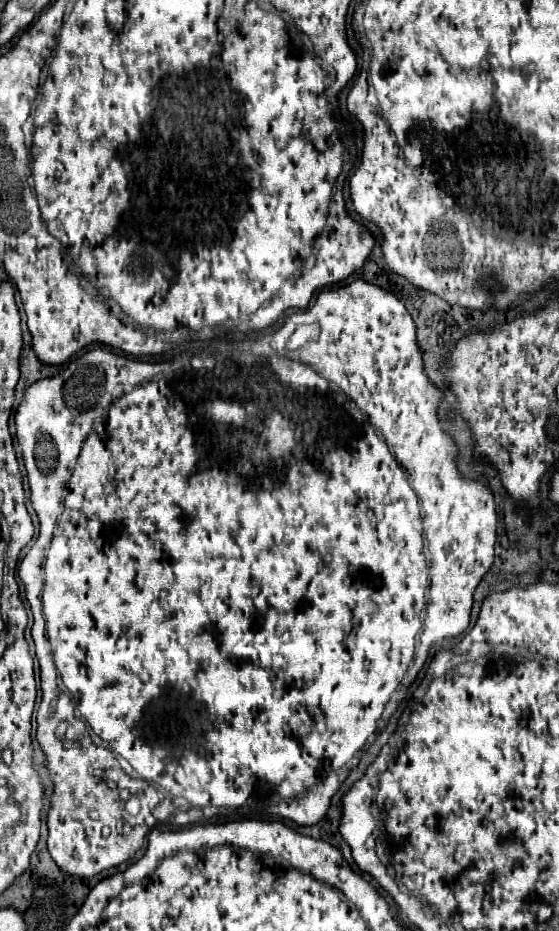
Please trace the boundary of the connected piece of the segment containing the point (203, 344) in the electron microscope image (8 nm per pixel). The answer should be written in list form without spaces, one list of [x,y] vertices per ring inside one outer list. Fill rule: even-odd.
[[[358,279],[358,281],[352,281],[352,283],[348,283],[348,285],[342,285],[342,287],[336,287],[336,289],[334,289],[334,288],[333,288],[333,284],[335,284],[335,283],[332,283],[332,285],[324,285],[324,286],[332,286],[332,288],[331,288],[331,287],[320,287],[320,289],[316,289],[316,291],[314,291],[314,293],[312,293],[312,294],[313,294],[313,307],[311,307],[311,306],[310,306],[310,307],[309,307],[309,303],[308,303],[308,307],[306,307],[306,309],[294,309],[294,308],[290,308],[290,309],[288,309],[288,310],[286,310],[286,311],[284,311],[284,313],[282,313],[282,315],[280,315],[280,317],[278,317],[278,319],[276,319],[276,322],[275,322],[275,323],[272,323],[272,325],[270,325],[270,326],[268,326],[268,327],[264,327],[264,329],[260,329],[260,330],[258,330],[258,329],[257,329],[257,328],[256,328],[256,331],[248,331],[248,333],[244,333],[244,331],[240,331],[240,329],[238,329],[238,325],[236,325],[236,323],[234,323],[234,321],[240,321],[240,317],[236,317],[236,319],[226,319],[226,321],[222,321],[222,323],[216,323],[216,325],[215,325],[215,327],[213,327],[213,333],[214,333],[214,334],[215,334],[215,335],[214,335],[214,338],[215,338],[215,339],[213,339],[213,338],[212,338],[212,340],[209,340],[209,341],[205,341],[205,340],[204,340],[204,341],[195,341],[195,342],[194,342],[194,341],[193,341],[193,342],[189,342],[189,343],[185,343],[185,345],[184,345],[184,350],[185,350],[185,349],[188,349],[188,348],[189,348],[189,357],[190,357],[190,358],[189,358],[189,359],[186,359],[186,361],[184,361],[184,365],[178,365],[178,367],[176,367],[176,369],[170,369],[170,371],[166,371],[166,372],[165,372],[165,370],[167,370],[167,368],[168,368],[168,367],[162,367],[162,364],[152,364],[152,363],[148,363],[148,362],[142,362],[142,361],[130,361],[130,359],[126,359],[126,357],[122,357],[122,355],[116,355],[116,353],[112,353],[112,351],[104,351],[104,349],[92,349],[92,351],[88,351],[88,353],[84,353],[84,355],[80,355],[80,357],[76,357],[76,359],[72,359],[72,361],[70,361],[70,365],[68,365],[68,367],[66,367],[66,369],[64,369],[64,371],[62,371],[62,373],[58,373],[58,375],[56,375],[56,377],[50,377],[50,379],[42,379],[42,381],[36,381],[36,383],[34,383],[34,385],[30,385],[30,387],[28,387],[28,389],[26,389],[26,393],[24,393],[24,399],[22,399],[22,403],[20,403],[20,405],[18,405],[18,409],[16,409],[16,417],[14,417],[14,419],[16,419],[16,439],[18,439],[18,445],[20,445],[20,449],[22,449],[22,459],[24,459],[24,467],[26,467],[26,473],[28,473],[28,483],[30,483],[30,501],[32,501],[32,507],[34,507],[34,511],[36,511],[36,515],[38,515],[38,521],[40,521],[40,533],[38,533],[38,539],[36,539],[36,543],[34,543],[34,545],[32,545],[32,549],[30,549],[30,551],[28,551],[28,553],[26,553],[26,555],[24,555],[24,559],[22,559],[22,563],[20,563],[20,567],[18,567],[18,575],[20,575],[20,577],[22,577],[22,581],[24,581],[24,585],[26,585],[26,593],[28,593],[28,603],[30,603],[30,609],[31,609],[31,611],[32,611],[32,617],[34,617],[34,619],[32,619],[32,639],[33,639],[33,641],[34,641],[34,647],[35,647],[35,653],[36,653],[36,657],[37,657],[37,660],[38,660],[38,663],[40,663],[40,679],[42,679],[42,703],[40,703],[40,709],[38,709],[38,717],[36,717],[36,721],[38,721],[38,731],[36,731],[36,739],[38,739],[38,743],[40,743],[40,745],[42,745],[42,749],[44,749],[44,753],[46,753],[46,759],[48,759],[48,771],[50,771],[50,777],[52,777],[52,783],[54,783],[54,795],[52,795],[52,809],[50,809],[50,811],[48,811],[48,831],[50,831],[50,835],[48,835],[48,853],[50,853],[50,857],[52,857],[52,859],[54,859],[54,863],[56,863],[56,865],[58,865],[58,867],[60,867],[60,871],[64,871],[64,873],[68,873],[68,875],[72,875],[72,877],[80,877],[80,879],[88,879],[88,877],[94,877],[94,875],[98,875],[98,873],[100,873],[100,871],[106,871],[106,869],[110,869],[110,867],[118,867],[118,865],[122,865],[122,863],[126,863],[126,861],[130,861],[130,859],[132,859],[132,857],[134,857],[134,853],[136,853],[136,851],[138,851],[138,849],[140,849],[140,847],[142,847],[142,845],[144,845],[144,837],[146,837],[146,835],[148,835],[148,833],[150,833],[150,831],[152,831],[152,829],[154,829],[154,827],[156,827],[156,823],[164,823],[164,821],[172,821],[172,819],[174,819],[174,813],[178,813],[178,817],[180,817],[180,813],[182,813],[182,811],[184,811],[184,825],[190,825],[190,823],[196,823],[196,821],[200,821],[200,819],[204,819],[204,817],[208,817],[208,815],[210,815],[210,813],[208,813],[208,809],[199,809],[199,808],[196,808],[196,807],[206,807],[206,805],[214,805],[214,807],[220,807],[220,809],[226,809],[226,807],[230,807],[230,809],[236,809],[236,811],[240,811],[240,813],[242,813],[242,815],[246,815],[246,813],[254,813],[254,811],[258,811],[258,807],[260,807],[260,809],[264,809],[264,811],[266,811],[266,813],[270,813],[270,811],[268,811],[268,805],[270,805],[270,809],[272,809],[272,815],[278,815],[278,817],[282,817],[282,819],[290,819],[290,821],[294,821],[294,823],[298,823],[298,825],[314,825],[314,823],[318,823],[318,821],[320,821],[320,819],[322,819],[322,817],[324,817],[324,815],[326,815],[326,811],[328,811],[328,805],[330,805],[330,799],[332,799],[332,795],[334,795],[334,793],[336,793],[336,789],[338,789],[338,787],[340,787],[340,783],[342,783],[342,781],[344,781],[344,779],[346,779],[346,775],[348,775],[348,771],[344,771],[344,773],[340,773],[340,775],[334,775],[334,773],[332,773],[332,775],[328,775],[328,773],[330,773],[330,771],[332,771],[332,769],[338,769],[338,767],[342,767],[342,766],[347,766],[347,767],[348,767],[348,768],[349,768],[349,769],[353,769],[353,768],[354,768],[354,767],[356,767],[356,766],[357,766],[357,765],[358,765],[358,762],[357,762],[357,763],[356,763],[356,762],[355,762],[355,761],[354,761],[354,760],[356,760],[356,758],[355,758],[355,757],[356,757],[356,755],[357,755],[357,753],[358,753],[358,752],[359,752],[359,751],[361,751],[361,750],[362,750],[362,749],[360,749],[360,747],[362,747],[362,745],[364,745],[364,743],[366,743],[366,739],[368,739],[368,737],[370,737],[370,735],[372,735],[372,733],[374,733],[374,731],[375,731],[375,732],[377,732],[377,730],[376,730],[376,727],[378,727],[378,721],[379,721],[379,719],[380,719],[380,715],[382,715],[382,711],[384,711],[384,707],[386,707],[386,703],[388,703],[388,702],[389,702],[389,701],[390,701],[390,700],[391,700],[391,699],[392,699],[392,698],[393,698],[393,699],[394,699],[394,700],[395,700],[395,699],[396,699],[396,700],[399,700],[399,697],[401,697],[401,699],[400,699],[400,700],[401,700],[401,701],[400,701],[400,702],[401,702],[401,703],[402,703],[402,702],[403,702],[403,701],[404,701],[404,700],[405,700],[405,699],[406,699],[406,697],[407,697],[407,692],[408,692],[408,689],[409,689],[409,687],[410,687],[410,686],[411,686],[411,684],[412,684],[412,683],[413,683],[413,682],[414,682],[414,680],[415,680],[415,678],[416,678],[416,676],[417,676],[417,674],[418,674],[418,672],[419,672],[419,671],[420,671],[420,669],[421,669],[421,668],[422,668],[422,665],[424,665],[424,661],[426,661],[426,657],[428,657],[428,655],[429,655],[429,653],[430,653],[430,647],[432,647],[432,645],[434,645],[434,643],[438,643],[438,641],[442,641],[442,639],[446,639],[446,637],[456,637],[456,635],[460,635],[460,633],[462,633],[462,631],[464,631],[464,629],[466,629],[466,627],[468,627],[468,621],[470,621],[470,609],[472,609],[472,595],[474,595],[474,589],[476,589],[476,585],[478,585],[478,583],[480,583],[480,579],[482,579],[482,577],[484,577],[484,575],[486,575],[486,571],[488,571],[488,569],[490,569],[490,567],[492,567],[492,563],[494,563],[494,545],[496,545],[496,507],[494,507],[494,497],[492,497],[492,493],[490,493],[490,489],[488,489],[488,487],[486,487],[486,485],[484,485],[484,483],[482,483],[482,481],[466,481],[466,479],[462,479],[462,477],[460,477],[460,475],[458,475],[458,471],[456,471],[456,463],[454,463],[454,457],[456,457],[456,447],[454,447],[454,441],[452,441],[452,439],[450,439],[450,437],[448,437],[448,435],[446,435],[446,433],[444,433],[444,431],[442,431],[442,427],[440,427],[440,423],[438,423],[438,419],[436,419],[436,405],[438,405],[438,399],[440,399],[440,393],[438,393],[438,391],[436,391],[436,387],[434,387],[434,385],[432,385],[432,383],[430,383],[430,381],[428,381],[428,377],[426,377],[426,375],[424,375],[424,369],[422,369],[422,357],[420,357],[420,349],[418,349],[418,345],[416,345],[416,327],[414,327],[414,321],[412,321],[412,317],[410,317],[410,313],[408,313],[408,311],[406,311],[406,307],[404,307],[404,305],[402,305],[402,303],[400,303],[400,301],[398,301],[398,299],[396,299],[396,297],[394,297],[394,295],[392,295],[392,293],[388,293],[388,291],[384,291],[384,289],[380,289],[380,287],[378,287],[378,285],[370,285],[370,283],[366,283],[366,281],[362,281],[362,279]],[[356,405],[358,405],[358,407],[360,407],[360,409],[362,409],[362,411],[364,411],[364,409],[366,409],[366,411],[368,411],[368,417],[370,417],[370,423],[372,423],[372,425],[368,425],[368,419],[366,419],[366,415],[364,415],[364,413],[362,413],[362,411],[360,411],[360,409],[358,409],[358,407],[356,407]],[[296,433],[302,433],[302,447],[298,447],[298,439],[296,439]],[[308,749],[312,749],[312,751],[314,751],[314,755],[316,755],[316,753],[318,753],[318,755],[320,755],[320,757],[306,757],[306,755],[308,755],[308,753],[310,753],[310,751],[308,751]],[[120,771],[122,771],[122,773],[126,773],[126,777],[128,777],[128,779],[132,779],[132,781],[134,781],[134,783],[132,783],[132,785],[128,785],[128,783],[122,783],[122,787],[124,787],[124,789],[122,789],[122,787],[120,787],[120,785],[118,785],[118,783],[116,783],[116,781],[118,781],[118,775],[120,775]],[[127,790],[128,790],[128,793],[127,793],[127,794],[128,794],[128,795],[129,795],[129,796],[131,796],[131,795],[130,795],[130,793],[133,793],[133,792],[135,792],[135,795],[136,795],[136,794],[137,794],[137,793],[136,793],[136,792],[140,792],[140,796],[137,796],[137,797],[136,797],[136,796],[135,796],[135,799],[139,799],[139,800],[140,800],[140,799],[142,799],[142,805],[140,805],[140,813],[138,813],[138,815],[136,815],[136,817],[134,817],[134,815],[128,815],[128,813],[126,813],[126,811],[124,811],[124,803],[122,803],[122,800],[123,800],[123,801],[125,801],[125,803],[126,803],[126,801],[127,801],[127,800],[128,800],[128,799],[122,799],[122,791],[127,791]],[[262,797],[264,797],[264,799],[284,799],[284,797],[292,797],[292,799],[284,799],[284,801],[278,801],[278,803],[276,803],[276,801],[258,801],[258,799],[262,799]]]

